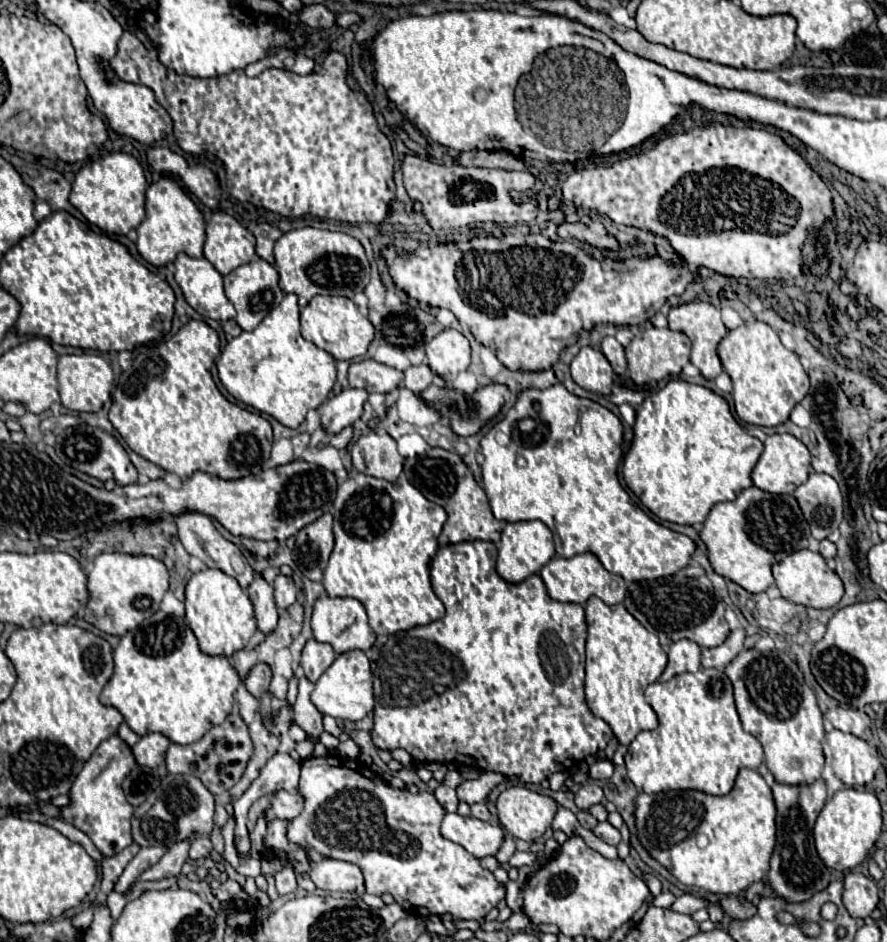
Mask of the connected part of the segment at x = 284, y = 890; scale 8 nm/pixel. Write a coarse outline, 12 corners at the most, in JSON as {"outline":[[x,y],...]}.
{"outline":[[287,867],[274,879],[281,895],[298,888],[296,875]]}

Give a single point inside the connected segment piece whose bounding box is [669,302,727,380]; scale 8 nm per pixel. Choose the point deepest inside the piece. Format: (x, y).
(701, 322)

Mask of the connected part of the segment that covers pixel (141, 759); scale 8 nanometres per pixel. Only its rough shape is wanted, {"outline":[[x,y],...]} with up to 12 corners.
{"outline":[[145,734],[133,746],[139,766],[157,768],[165,762],[171,740]]}

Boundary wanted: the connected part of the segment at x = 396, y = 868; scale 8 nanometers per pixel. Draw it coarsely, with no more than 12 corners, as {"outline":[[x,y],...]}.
{"outline":[[301,762],[313,854],[407,914],[479,920],[505,886],[439,834],[431,792]]}

